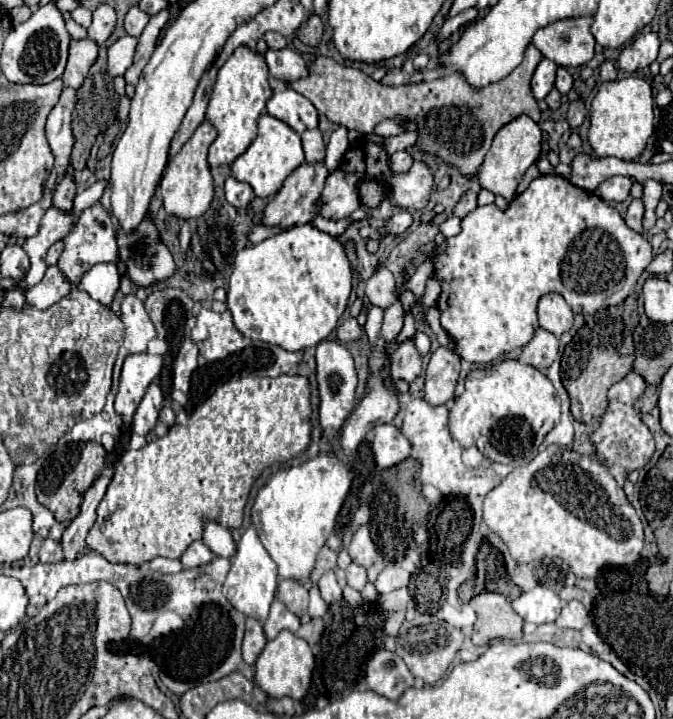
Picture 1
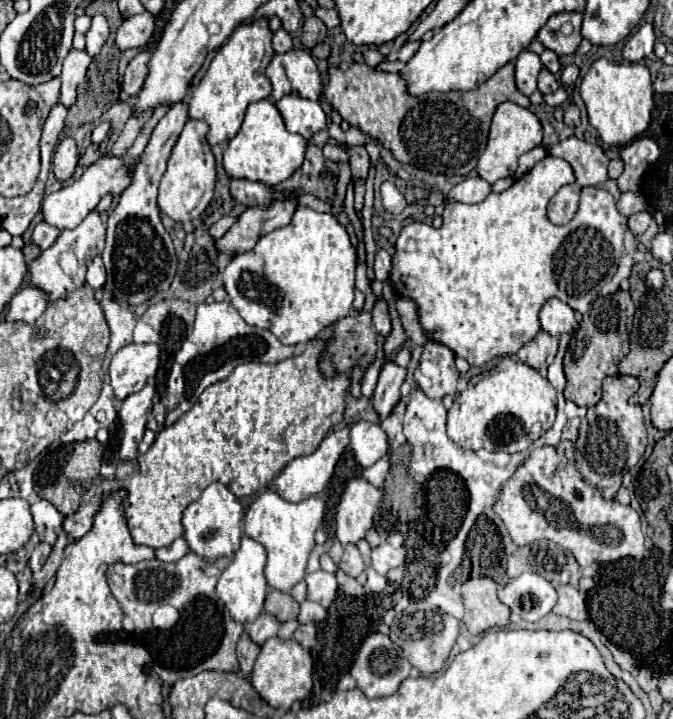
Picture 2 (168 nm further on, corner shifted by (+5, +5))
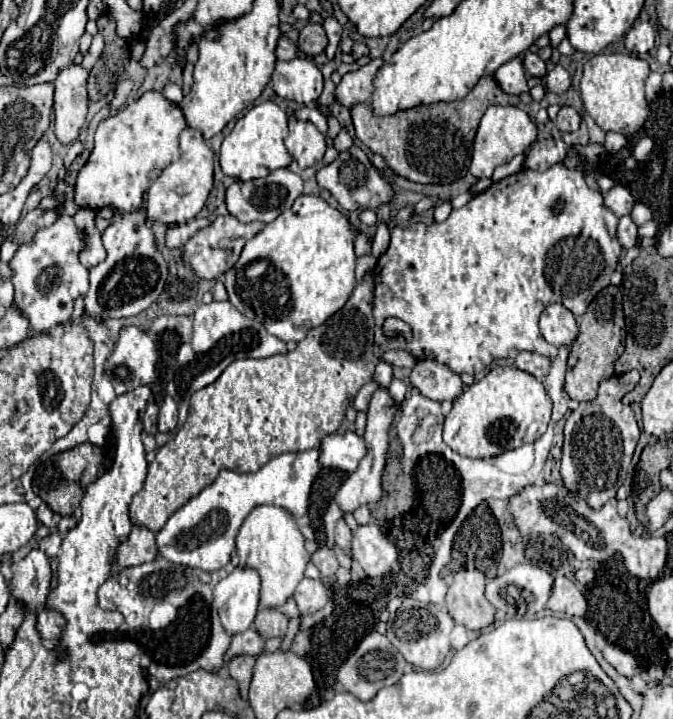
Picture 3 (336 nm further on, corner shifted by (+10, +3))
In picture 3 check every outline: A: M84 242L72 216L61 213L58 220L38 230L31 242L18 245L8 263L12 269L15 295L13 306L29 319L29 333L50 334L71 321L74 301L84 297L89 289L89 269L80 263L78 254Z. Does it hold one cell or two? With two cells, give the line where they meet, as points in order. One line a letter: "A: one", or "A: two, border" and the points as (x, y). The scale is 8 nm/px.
A: one

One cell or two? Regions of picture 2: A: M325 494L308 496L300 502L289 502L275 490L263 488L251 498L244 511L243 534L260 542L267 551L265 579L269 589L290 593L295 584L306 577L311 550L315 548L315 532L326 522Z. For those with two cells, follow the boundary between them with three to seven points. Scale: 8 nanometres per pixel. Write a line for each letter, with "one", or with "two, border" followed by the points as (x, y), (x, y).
A: one

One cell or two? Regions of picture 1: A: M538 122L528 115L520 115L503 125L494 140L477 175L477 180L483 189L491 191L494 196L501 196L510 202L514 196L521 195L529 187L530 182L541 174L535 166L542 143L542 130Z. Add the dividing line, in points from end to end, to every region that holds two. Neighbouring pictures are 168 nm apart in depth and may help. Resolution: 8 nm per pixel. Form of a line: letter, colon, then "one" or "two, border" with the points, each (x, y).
A: two, border (534, 166), (531, 165), (523, 173), (515, 188), (517, 194)

